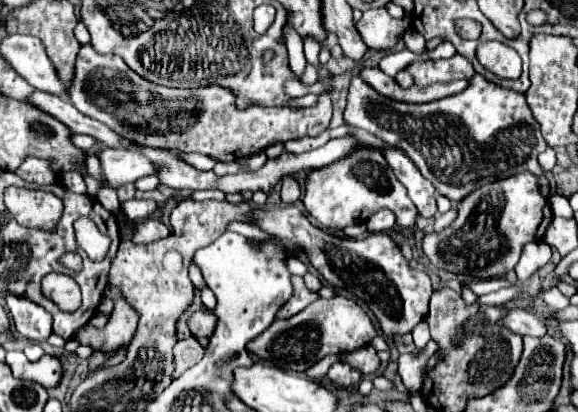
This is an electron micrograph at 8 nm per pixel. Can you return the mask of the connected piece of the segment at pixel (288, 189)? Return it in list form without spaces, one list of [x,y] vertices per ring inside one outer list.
[[[283,177],[282,178],[282,187],[281,187],[281,200],[286,204],[292,204],[299,199],[301,195],[301,187],[299,183],[293,179],[293,177]]]

